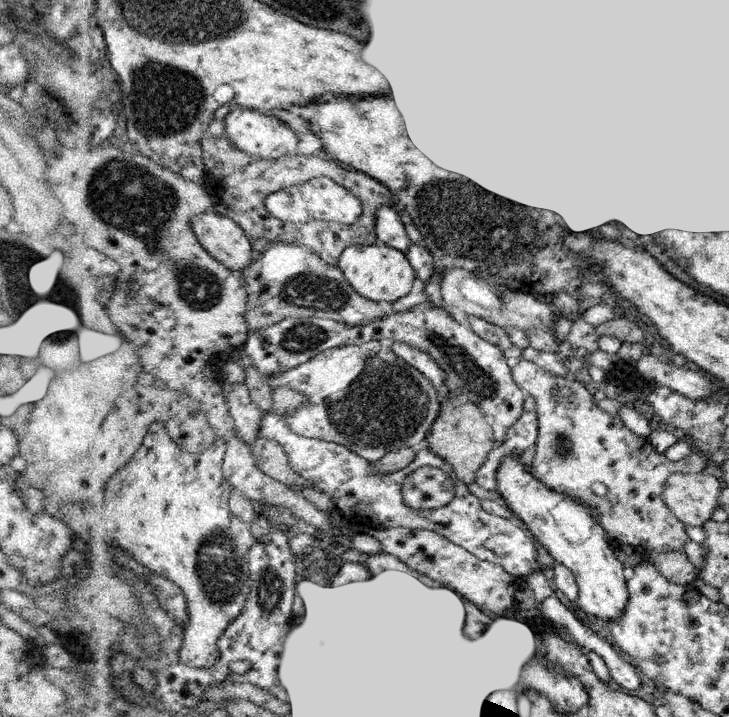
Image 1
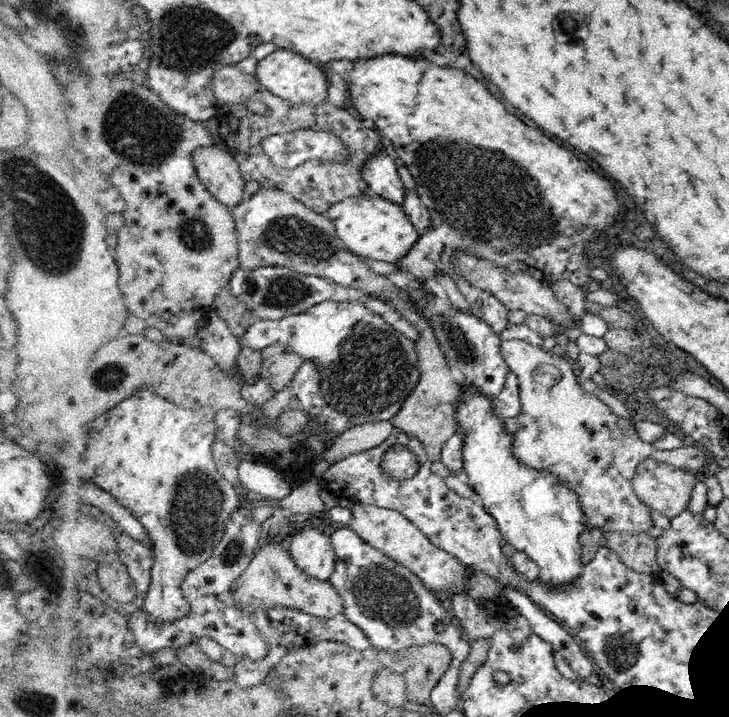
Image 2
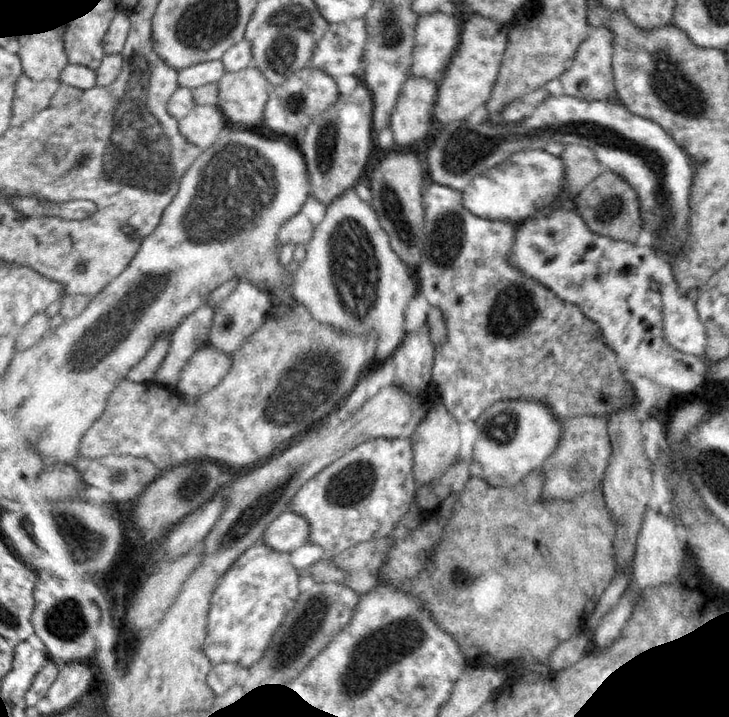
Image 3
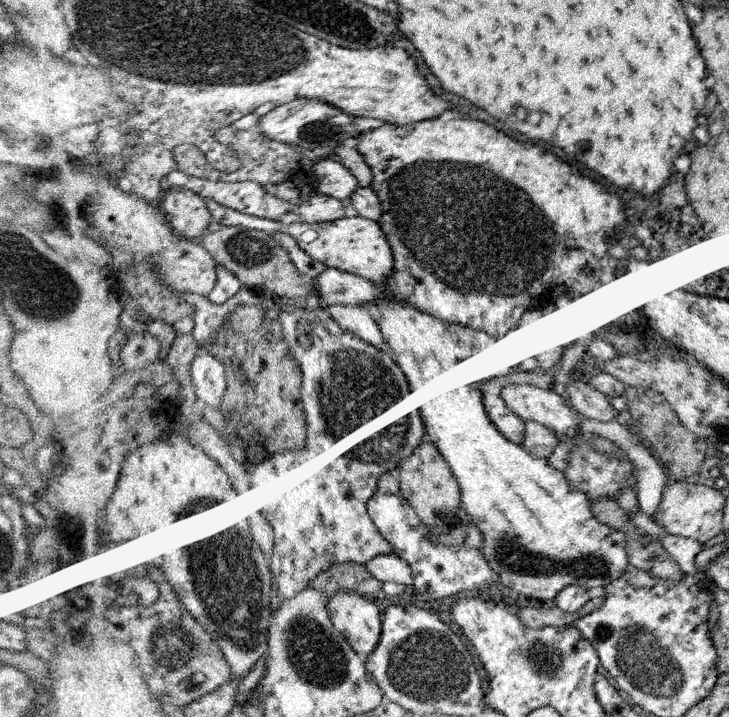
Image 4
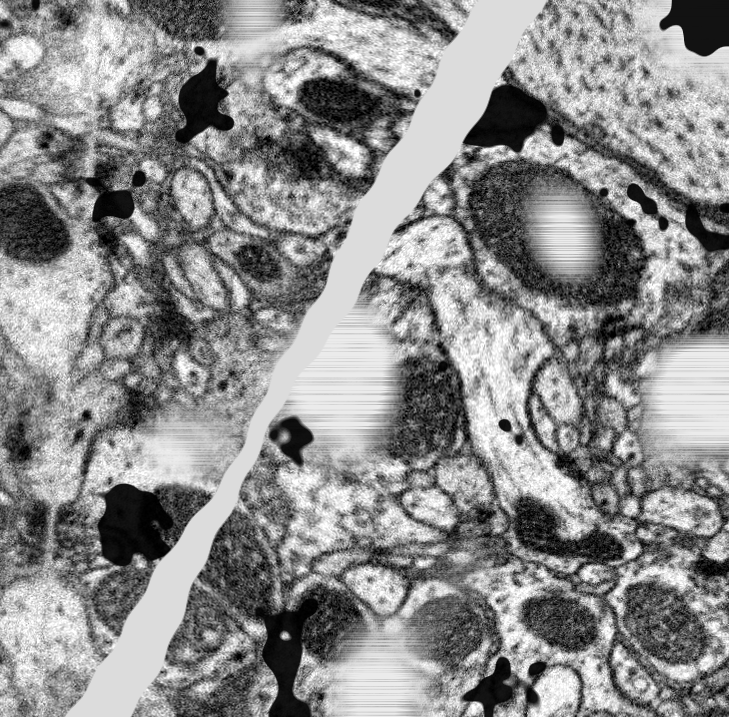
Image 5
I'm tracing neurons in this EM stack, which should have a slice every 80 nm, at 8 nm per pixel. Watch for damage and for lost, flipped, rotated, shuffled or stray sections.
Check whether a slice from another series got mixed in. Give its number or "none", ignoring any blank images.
3

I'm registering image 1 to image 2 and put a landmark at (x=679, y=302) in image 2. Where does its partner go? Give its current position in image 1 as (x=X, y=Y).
(x=689, y=308)

